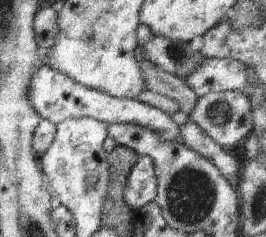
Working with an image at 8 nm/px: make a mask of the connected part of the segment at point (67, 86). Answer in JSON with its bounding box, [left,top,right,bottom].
[27,64,182,141]

